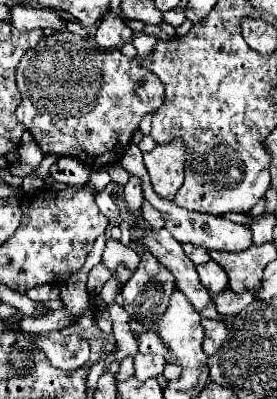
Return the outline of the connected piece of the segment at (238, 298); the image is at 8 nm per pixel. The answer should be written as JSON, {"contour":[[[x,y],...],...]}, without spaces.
{"contour":[[[224,289],[222,293],[218,293],[214,297],[214,301],[216,301],[218,313],[236,315],[254,301],[254,295],[252,293],[234,293],[232,289]]]}

